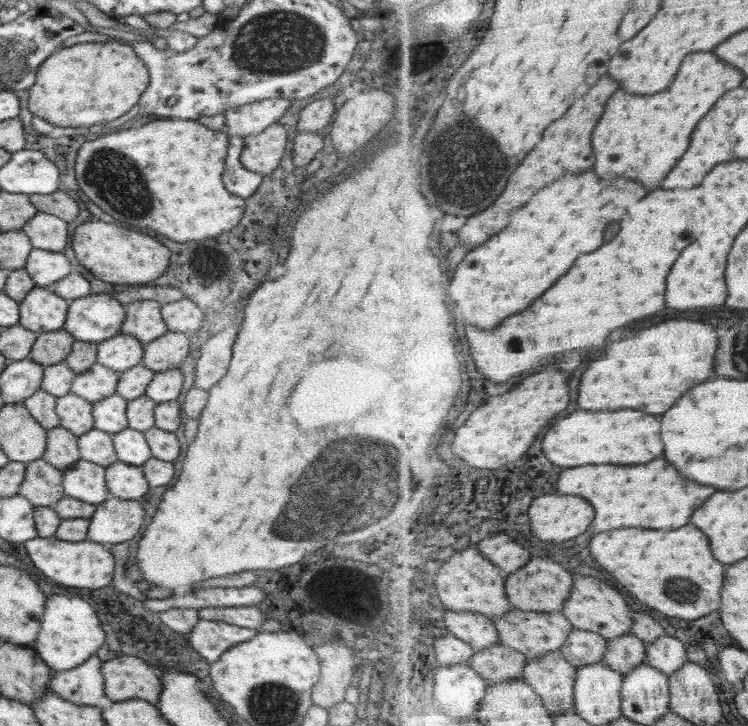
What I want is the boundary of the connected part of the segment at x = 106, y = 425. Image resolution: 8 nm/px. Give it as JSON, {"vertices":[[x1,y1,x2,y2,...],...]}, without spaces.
{"vertices":[[116,393,100,402,94,403,93,428,103,430,111,435,124,430,129,423,126,409,127,401]]}

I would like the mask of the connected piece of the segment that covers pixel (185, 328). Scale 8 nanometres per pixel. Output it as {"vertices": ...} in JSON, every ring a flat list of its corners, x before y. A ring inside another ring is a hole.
{"vertices":[[188,298,161,305,161,315,168,331,188,335,197,330,205,318,203,310]]}

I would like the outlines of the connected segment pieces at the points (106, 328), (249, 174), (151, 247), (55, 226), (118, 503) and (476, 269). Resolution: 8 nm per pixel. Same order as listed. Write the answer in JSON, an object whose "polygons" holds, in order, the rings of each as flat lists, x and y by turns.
{"polygons":[[[89,294,69,302,63,330,77,341,96,344,118,335,125,308,112,294]],[[228,134,228,139,226,170,224,170,224,176,222,176,224,186,226,186,228,192,232,192,240,198,249,199,261,185,264,176,244,168,240,162,243,138]],[[86,222,76,228,71,236,72,248,78,262,90,270,98,280,112,284,144,284,160,278,170,264,170,250,158,240,118,228,108,222]],[[45,212,37,213,20,229,26,233,33,248,62,253,68,244,66,221]],[[112,497,97,504,89,518,87,540,98,544,120,544,132,540,144,524,140,502]],[[596,172,586,174,570,174,568,178,550,184,534,196,534,200,514,216,510,228,494,236,492,242,483,244,482,248,470,251,458,265,456,276,450,285,450,294,456,298,458,314,461,315,466,325,474,325,482,330,496,330,508,320,509,316,517,315,530,308,546,290,550,290,562,276,568,274,570,266,584,256,590,254,606,244,604,232,608,230,610,222,622,220,624,204,634,206,648,196,648,190,634,180,614,180,604,182]]]}

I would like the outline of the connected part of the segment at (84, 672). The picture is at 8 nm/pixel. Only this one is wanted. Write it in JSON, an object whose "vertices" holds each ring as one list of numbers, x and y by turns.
{"vertices":[[92,655,86,662,80,663,76,668,62,672,52,672,49,682,49,690,53,690,62,700,69,700,72,704,88,704,98,706,100,698,104,696,104,677,101,673,103,660]]}

